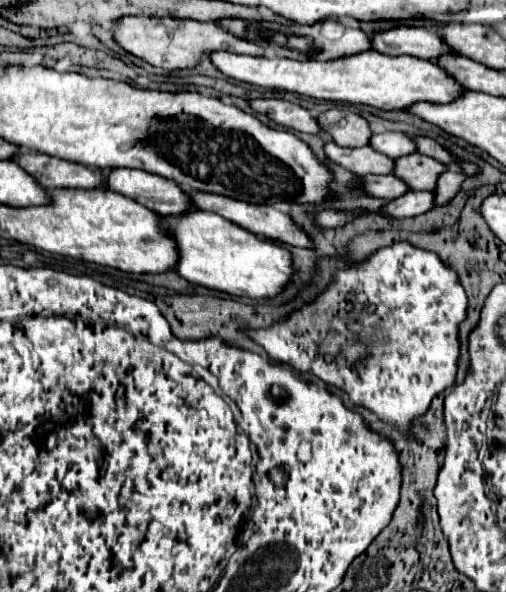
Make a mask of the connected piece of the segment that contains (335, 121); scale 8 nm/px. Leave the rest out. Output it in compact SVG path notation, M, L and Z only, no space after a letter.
M331 109L319 117L319 125L341 147L365 147L371 141L369 123L355 111Z

